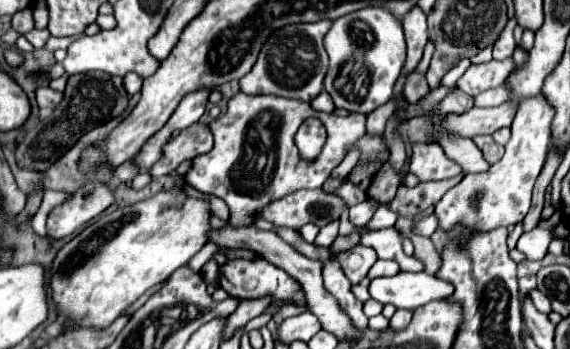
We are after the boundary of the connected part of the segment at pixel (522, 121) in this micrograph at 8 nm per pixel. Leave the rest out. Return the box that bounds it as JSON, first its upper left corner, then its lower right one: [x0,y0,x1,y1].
[436,92,554,230]

